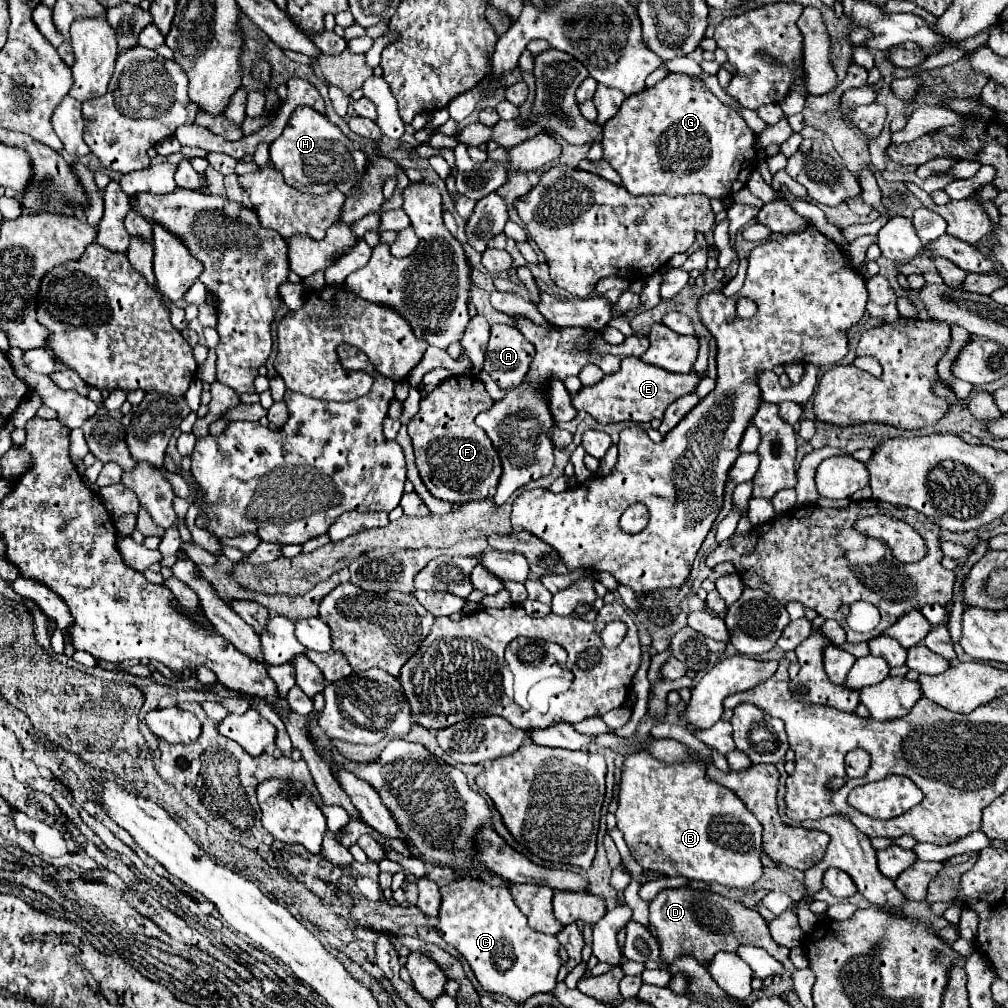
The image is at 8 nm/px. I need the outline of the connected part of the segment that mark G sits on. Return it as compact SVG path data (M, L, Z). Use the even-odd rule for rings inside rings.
M670 73L664 81L660 81L658 85L654 87L648 87L636 95L630 95L620 111L606 121L604 125L604 139L602 139L602 149L604 149L604 155L602 159L608 161L612 165L612 169L622 177L622 185L628 189L628 193L632 195L688 195L688 193L702 193L702 195L708 195L712 199L724 199L724 197L730 197L734 193L738 193L740 189L746 187L746 181L748 177L752 175L752 171L756 169L756 135L752 133L752 129L746 125L746 121L742 119L742 115L724 105L710 89L706 89L704 81L700 77L694 77L694 75L684 75L684 73Z

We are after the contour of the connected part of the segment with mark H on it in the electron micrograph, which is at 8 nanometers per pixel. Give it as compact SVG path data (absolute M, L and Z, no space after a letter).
M310 107L294 109L282 135L270 145L270 159L274 167L282 171L290 187L312 195L324 195L338 189L346 197L352 197L358 193L368 167L366 153L322 113Z

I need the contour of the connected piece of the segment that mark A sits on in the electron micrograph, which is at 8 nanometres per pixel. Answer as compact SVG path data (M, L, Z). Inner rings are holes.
M498 323L491 326L484 371L500 389L510 391L518 387L528 373L532 357L534 345L516 327Z

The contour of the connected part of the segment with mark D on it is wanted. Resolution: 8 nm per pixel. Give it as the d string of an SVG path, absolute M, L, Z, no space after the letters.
M690 887L660 891L650 901L650 925L654 927L656 937L660 941L660 951L662 951L660 959L664 963L670 963L680 953L688 953L706 967L706 963L710 963L710 957L714 953L736 951L740 943L764 947L778 961L784 961L788 957L788 949L772 939L768 923L756 909L748 909L738 901L726 899L710 891L698 893Z

